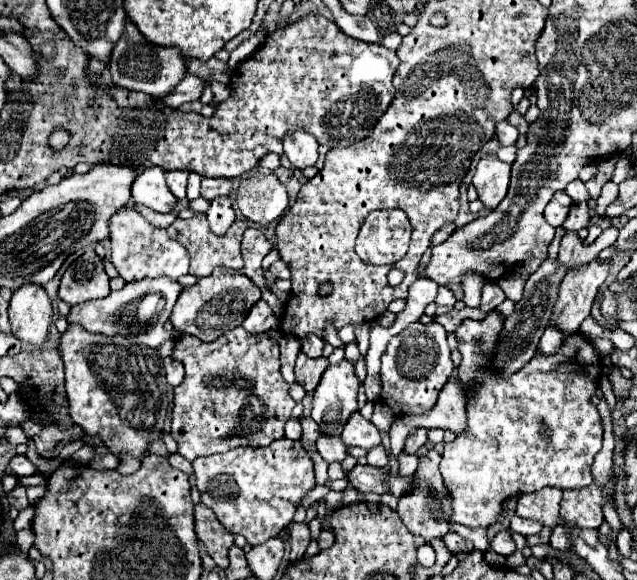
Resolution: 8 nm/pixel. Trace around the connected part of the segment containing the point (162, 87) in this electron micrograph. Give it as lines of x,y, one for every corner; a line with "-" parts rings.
128,20
126,22
126,30
120,36
120,40
116,42
112,56
110,56
110,76
112,76
112,84
126,88
130,92
144,92
148,96
164,96
170,94
176,84
184,78
186,74
186,60
182,58
182,54
176,48
160,48
150,44
140,32
138,28

